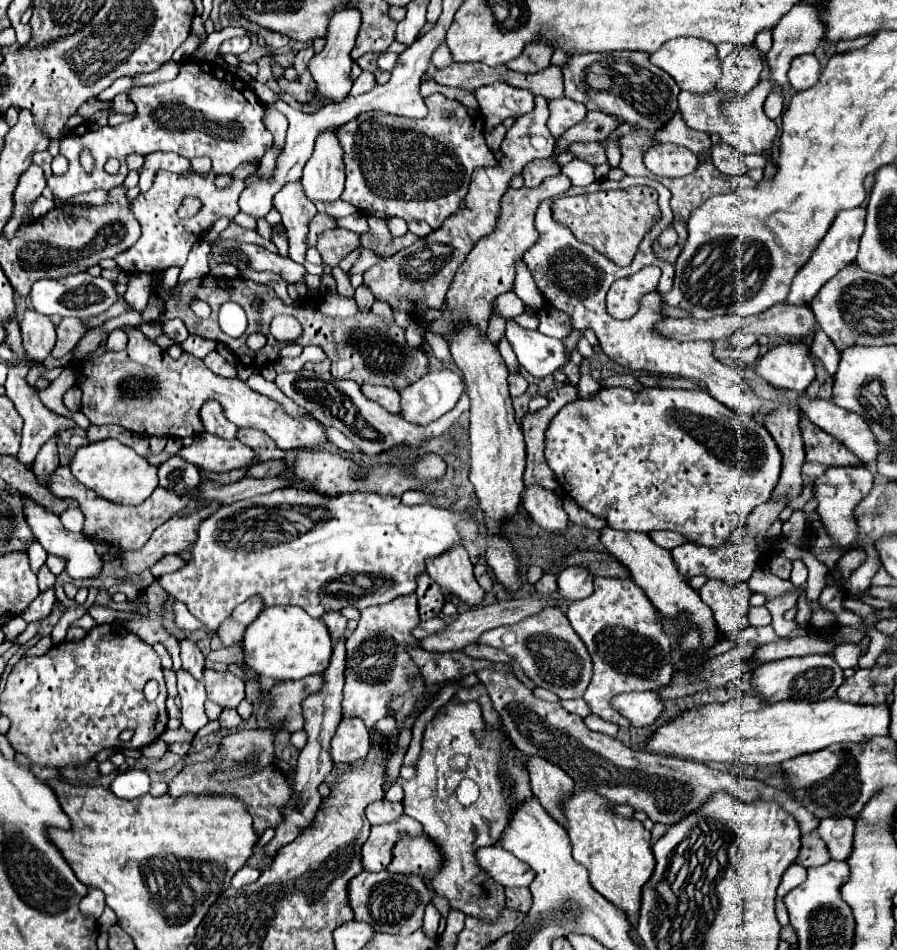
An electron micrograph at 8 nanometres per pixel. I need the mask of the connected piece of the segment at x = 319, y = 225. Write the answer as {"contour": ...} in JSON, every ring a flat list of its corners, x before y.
{"contour":[[318,212,318,214,316,214,312,220,310,220,310,236,308,236,308,244,310,244,310,246,314,246,316,236,318,236,320,232,336,227,336,218,326,216,326,214,320,214,320,212]]}

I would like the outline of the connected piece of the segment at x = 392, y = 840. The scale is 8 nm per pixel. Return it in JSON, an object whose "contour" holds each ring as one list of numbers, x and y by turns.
{"contour":[[404,814,394,824,372,826,370,838,362,850,364,870,368,870,368,872,386,870,392,860,392,848,402,840,402,836,416,838,420,834,422,834,420,822,414,822,410,816,404,816]]}

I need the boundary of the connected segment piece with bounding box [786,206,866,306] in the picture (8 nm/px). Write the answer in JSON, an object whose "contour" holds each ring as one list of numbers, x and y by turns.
{"contour":[[858,206,854,210,842,210,836,220,832,222,828,234,822,238,822,242,818,244,818,248,814,250,814,254,810,256,810,260,802,266,802,270,794,276,792,286,790,286,790,294,786,296,786,304,796,304,796,306,808,306,812,302,812,298,818,294,820,286,824,282,828,282,832,276,836,276,842,268,846,268,848,264,852,264,856,260,856,252,858,252,858,242,860,236,864,232,864,220,866,220,866,208]]}

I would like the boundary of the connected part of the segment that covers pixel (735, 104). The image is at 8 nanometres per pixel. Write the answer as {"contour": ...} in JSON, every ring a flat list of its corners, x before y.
{"contour":[[760,80,750,92,746,94,732,94,714,88,706,94,692,94,692,92,680,92,680,114,688,128,704,132,708,136,718,134,722,142,734,146,742,154,762,154,766,148,772,148,772,142,776,138,776,124,764,114,764,100,766,96,776,88,772,80]]}

